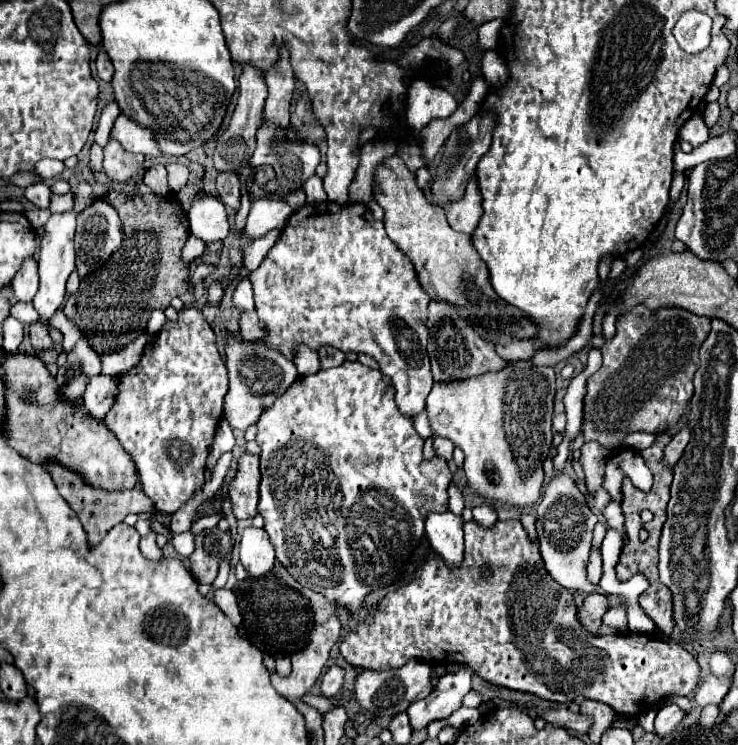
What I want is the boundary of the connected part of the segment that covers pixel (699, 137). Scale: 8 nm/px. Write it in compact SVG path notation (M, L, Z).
M695 114L683 128L679 134L683 140L687 140L691 146L701 146L707 138L709 138L709 130L703 122L703 118L699 114Z

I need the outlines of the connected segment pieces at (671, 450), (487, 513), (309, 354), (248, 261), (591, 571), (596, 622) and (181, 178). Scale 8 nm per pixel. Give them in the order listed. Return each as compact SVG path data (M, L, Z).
M685 424L673 438L671 442L665 446L665 464L667 466L675 466L675 462L681 458L687 442L689 442L689 424Z
M481 504L473 508L473 520L477 520L481 526L491 526L491 522L497 522L497 512L489 504Z
M297 346L297 352L295 352L295 358L293 358L293 364L297 366L299 374L305 376L305 374L315 374L321 366L319 366L319 356L315 350L307 348L307 346Z
M271 230L263 238L247 240L247 238L243 238L243 232L241 232L241 258L243 258L243 268L247 272L253 272L253 270L259 268L259 264L265 258L265 254L279 240L279 234L281 234L281 230Z
M591 550L591 560L587 566L587 578L597 584L601 578L601 552L599 550Z
M595 592L595 594L589 594L585 604L579 608L579 618L581 618L581 624L597 634L599 626L601 626L601 618L603 614L609 610L609 596L603 594L603 592Z
M167 164L167 182L173 192L179 192L188 183L189 170L182 164Z

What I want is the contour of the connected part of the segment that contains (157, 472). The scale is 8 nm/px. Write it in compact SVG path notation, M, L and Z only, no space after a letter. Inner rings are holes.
M187 306L183 310L179 310L179 318L177 320L165 320L165 324L161 326L161 330L157 332L157 336L147 342L145 346L145 352L139 360L139 364L131 370L125 370L119 374L119 392L117 392L117 398L111 406L111 410L105 414L105 426L109 426L109 430L119 438L119 442L125 446L125 450L133 456L135 464L137 464L137 470L139 470L139 478L141 478L141 488L143 492L153 500L155 504L155 510L159 512L167 512L167 514L175 514L191 496L197 488L203 486L205 482L205 460L207 460L207 454L211 450L211 444L213 444L213 436L219 428L219 422L221 422L221 414L223 414L223 396L227 394L227 370L225 370L225 362L221 358L221 354L217 352L217 344L215 344L215 334L209 326L209 322L205 320L201 308L195 308L195 306Z

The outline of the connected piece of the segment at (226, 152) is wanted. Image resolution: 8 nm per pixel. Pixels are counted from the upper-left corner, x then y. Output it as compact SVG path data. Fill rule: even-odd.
M245 66L241 76L239 76L239 102L237 102L237 108L231 116L231 122L229 122L227 130L219 136L217 146L215 146L213 162L215 162L217 170L221 170L221 172L239 172L239 168L245 162L249 162L249 158L255 150L255 132L259 128L265 98L267 98L267 84L265 84L263 72L259 68Z

